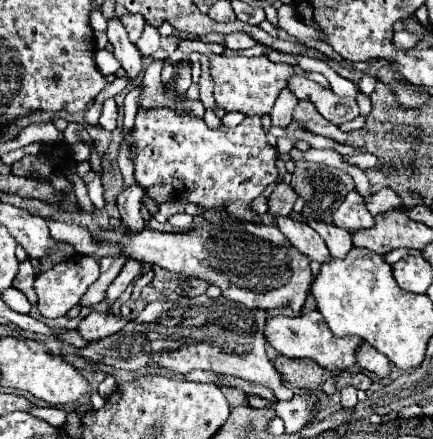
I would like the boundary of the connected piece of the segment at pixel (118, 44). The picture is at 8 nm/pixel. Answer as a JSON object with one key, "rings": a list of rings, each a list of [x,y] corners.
{"rings":[[[115,19],[115,21],[107,21],[109,23],[109,29],[107,29],[107,37],[109,37],[109,43],[113,45],[113,55],[115,59],[121,63],[121,69],[125,71],[125,77],[129,81],[137,79],[143,71],[141,67],[141,53],[139,49],[129,41],[127,37],[127,31],[123,29],[121,21]]]}

